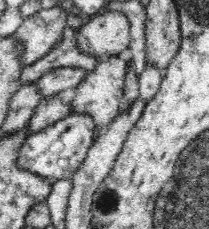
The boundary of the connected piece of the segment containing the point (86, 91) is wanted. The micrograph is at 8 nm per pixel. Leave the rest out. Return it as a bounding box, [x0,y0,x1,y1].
[71,55,127,132]

